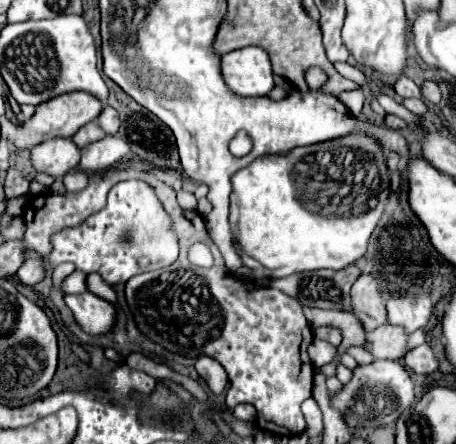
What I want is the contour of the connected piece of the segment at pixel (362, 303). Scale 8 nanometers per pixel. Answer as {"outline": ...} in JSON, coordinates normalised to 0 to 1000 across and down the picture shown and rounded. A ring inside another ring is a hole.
{"outline":[[[789,619],[772,642],[772,691],[789,714],[803,745],[816,745],[851,723],[838,660],[829,651],[825,624]]]}

